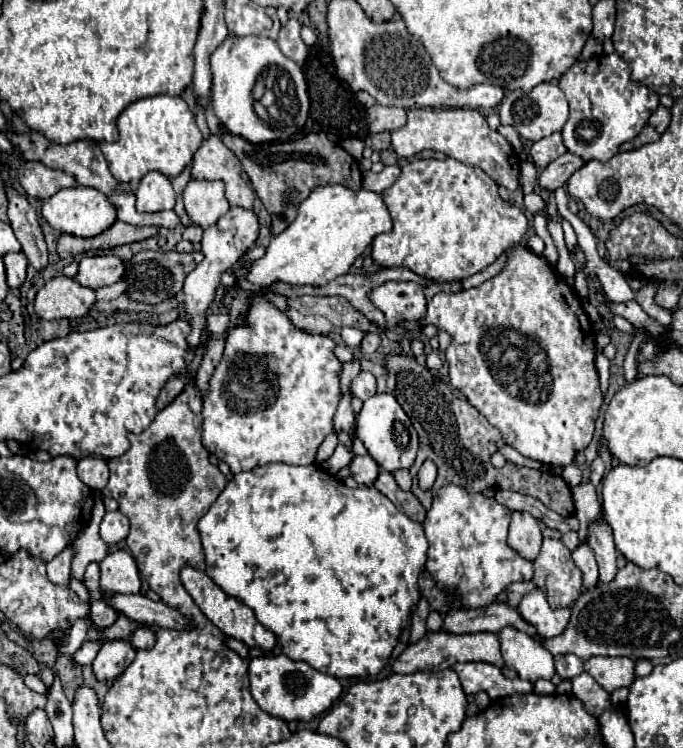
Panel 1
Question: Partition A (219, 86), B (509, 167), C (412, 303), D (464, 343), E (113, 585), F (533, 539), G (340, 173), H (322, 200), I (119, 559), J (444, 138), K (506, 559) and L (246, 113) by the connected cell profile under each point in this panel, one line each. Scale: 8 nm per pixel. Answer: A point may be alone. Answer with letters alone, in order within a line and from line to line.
A L
B J
C
D
E I
F
G
H
K

